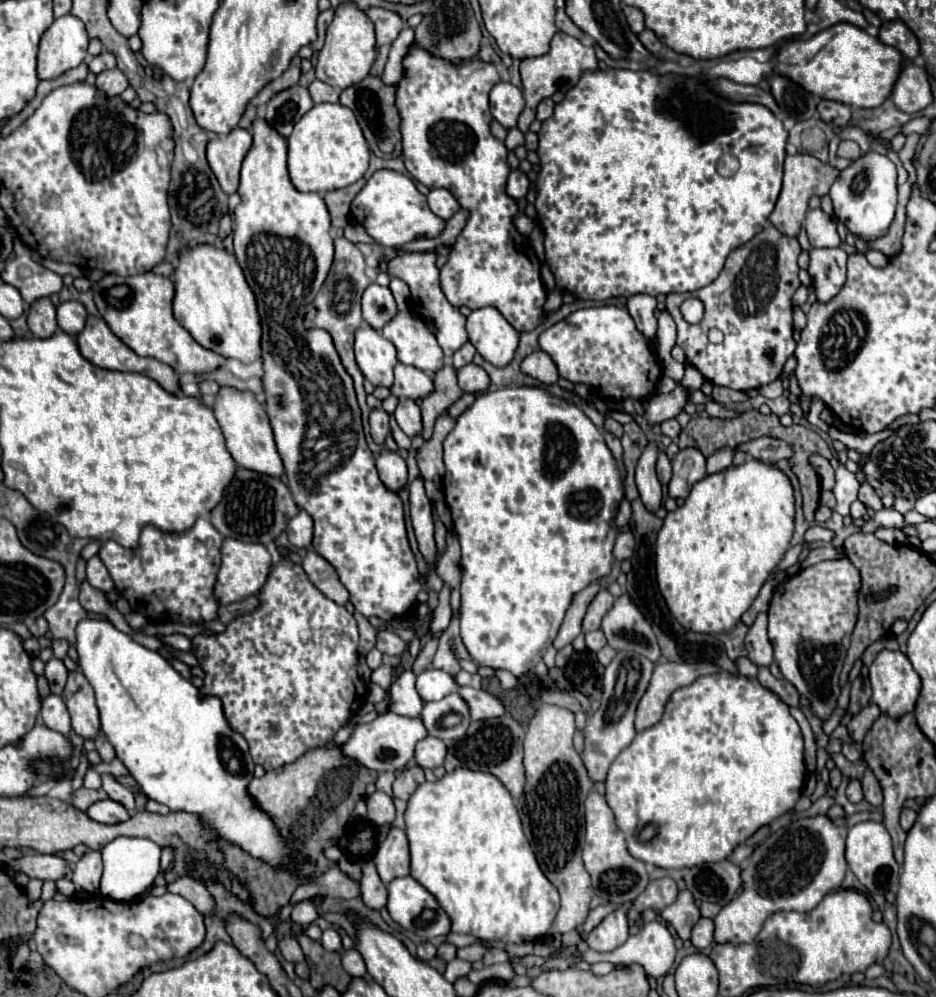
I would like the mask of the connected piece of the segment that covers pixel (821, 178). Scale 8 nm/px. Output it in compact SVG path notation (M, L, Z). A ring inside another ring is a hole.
M794 154L786 156L784 162L784 180L782 180L782 192L778 196L776 208L770 214L770 222L786 236L796 236L800 232L800 226L804 222L804 216L808 212L808 200L816 194L828 194L832 182L838 178L838 170L830 164L820 162L818 158L810 154Z

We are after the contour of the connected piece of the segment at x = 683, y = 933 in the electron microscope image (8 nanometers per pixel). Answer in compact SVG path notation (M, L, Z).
M682 890L676 898L674 904L666 906L662 910L662 918L666 922L670 922L670 926L676 930L676 934L682 940L690 938L690 932L694 928L694 924L700 920L700 910L694 904L694 898L690 896L688 890Z

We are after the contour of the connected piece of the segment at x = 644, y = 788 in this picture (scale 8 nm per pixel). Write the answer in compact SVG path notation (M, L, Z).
M720 670L720 672L696 678L690 686L682 686L682 688L674 690L664 706L664 714L662 714L660 722L638 732L636 738L632 740L632 744L618 754L618 758L610 766L610 772L606 778L606 802L614 812L618 828L626 834L626 846L634 858L642 860L644 864L678 870L678 868L686 868L686 866L698 866L698 864L706 864L706 862L726 860L732 854L732 850L738 844L742 844L744 840L748 840L758 828L770 824L772 820L776 820L778 816L782 816L794 808L796 800L802 794L804 780L806 780L804 740L802 740L798 722L790 714L790 706L784 704L776 692L764 688L758 682L758 678L746 678L742 674L730 674L726 670Z

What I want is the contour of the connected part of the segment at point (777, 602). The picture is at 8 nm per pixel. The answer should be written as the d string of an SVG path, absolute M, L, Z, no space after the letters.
M836 558L822 560L778 582L774 588L774 596L770 600L768 638L774 646L774 660L778 662L784 678L792 682L798 688L798 692L810 700L814 714L818 714L822 720L828 720L828 716L838 706L840 696L838 676L846 658L846 650L850 646L852 630L858 620L858 592L860 592L858 568L848 558Z

